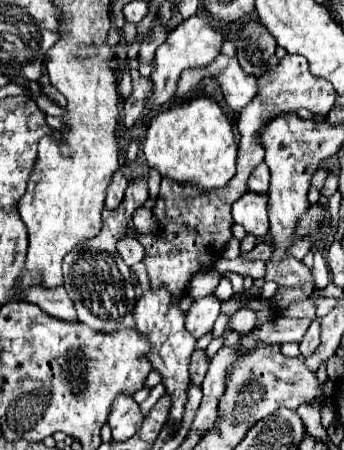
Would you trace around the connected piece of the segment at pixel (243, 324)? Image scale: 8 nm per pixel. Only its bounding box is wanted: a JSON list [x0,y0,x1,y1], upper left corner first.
[232,308,256,332]

